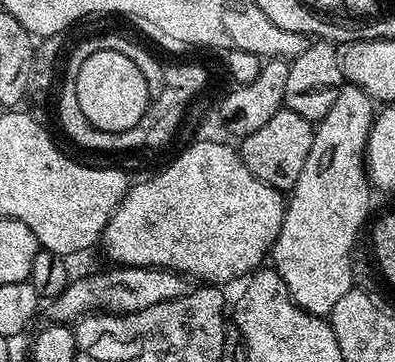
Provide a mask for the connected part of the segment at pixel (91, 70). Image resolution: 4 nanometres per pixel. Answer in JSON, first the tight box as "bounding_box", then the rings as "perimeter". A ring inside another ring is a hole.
{"bounding_box":[73,50,153,131],"perimeter":[[[100,50],[84,55],[81,60],[73,87],[87,123],[103,131],[125,131],[137,125],[153,99],[141,70],[137,70],[137,66],[133,66],[125,55],[117,54],[114,50]]]}

